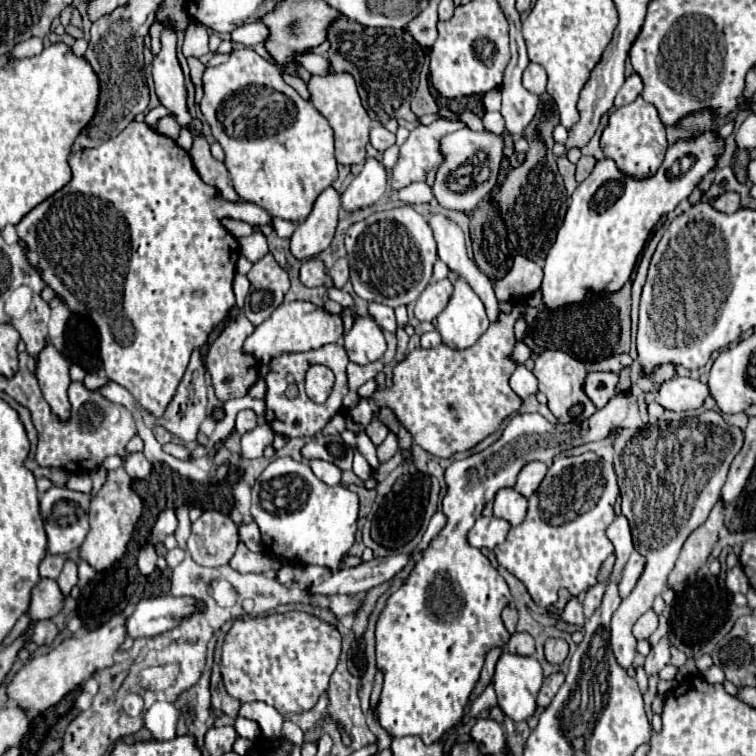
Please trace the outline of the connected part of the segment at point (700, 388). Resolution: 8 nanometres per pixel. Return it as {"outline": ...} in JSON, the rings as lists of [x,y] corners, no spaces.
{"outline":[[[677,377],[661,385],[657,393],[657,403],[669,411],[689,411],[699,409],[709,397],[709,387],[693,377]]]}

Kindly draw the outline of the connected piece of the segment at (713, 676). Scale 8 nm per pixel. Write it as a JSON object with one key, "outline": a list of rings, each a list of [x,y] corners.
{"outline":[[[711,665],[705,673],[703,673],[703,679],[709,683],[709,685],[715,685],[715,683],[723,683],[725,681],[725,673],[717,667],[717,665]]]}

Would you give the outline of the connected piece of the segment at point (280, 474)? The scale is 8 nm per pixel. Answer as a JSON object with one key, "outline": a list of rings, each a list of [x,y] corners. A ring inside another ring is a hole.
{"outline":[[[291,457],[273,459],[251,489],[251,515],[259,525],[265,551],[271,557],[277,557],[289,563],[299,561],[299,563],[321,565],[331,571],[337,571],[341,559],[349,553],[355,541],[357,511],[359,511],[359,497],[355,491],[343,485],[333,485],[333,487],[325,485],[321,479],[313,475],[307,463],[297,463]]]}

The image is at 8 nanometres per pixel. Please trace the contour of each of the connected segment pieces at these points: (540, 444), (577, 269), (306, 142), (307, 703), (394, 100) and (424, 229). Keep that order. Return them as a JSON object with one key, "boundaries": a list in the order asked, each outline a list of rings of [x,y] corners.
{"boundaries":[[[[517,413],[505,427],[499,441],[487,447],[481,453],[475,453],[467,459],[453,461],[445,471],[447,493],[443,497],[443,513],[447,525],[441,533],[429,543],[423,551],[423,557],[415,563],[413,571],[405,583],[389,595],[385,609],[377,619],[375,629],[375,649],[377,649],[377,669],[383,673],[383,691],[377,703],[377,717],[381,727],[391,737],[419,735],[425,745],[431,745],[445,737],[461,719],[469,703],[469,695],[475,689],[485,655],[493,647],[503,647],[509,641],[509,633],[503,625],[501,611],[513,601],[511,591],[505,579],[497,573],[491,561],[467,541],[467,531],[481,517],[483,507],[495,497],[503,487],[513,487],[519,471],[529,461],[543,461],[551,465],[553,457],[563,451],[565,441],[561,443],[561,433],[557,425],[549,423],[539,413]]],[[[703,133],[693,141],[677,141],[667,149],[661,169],[645,181],[625,177],[609,159],[599,161],[571,195],[563,225],[545,257],[541,283],[543,307],[559,309],[581,303],[595,291],[619,291],[629,281],[655,223],[691,195],[701,177],[715,165],[721,149],[723,141],[717,133]]],[[[253,49],[233,51],[227,63],[207,67],[203,75],[203,89],[205,95],[201,101],[201,111],[211,125],[215,139],[225,151],[225,167],[237,195],[243,201],[267,209],[273,217],[281,217],[291,223],[303,221],[311,213],[319,193],[337,179],[333,129],[329,121],[281,79],[277,65],[271,65],[259,57]]],[[[303,611],[273,613],[267,617],[237,619],[223,641],[219,671],[225,683],[225,689],[231,697],[247,701],[263,701],[273,705],[281,715],[293,713],[301,715],[315,707],[321,693],[327,691],[329,679],[337,667],[341,655],[341,635],[333,623],[325,623],[319,617]]],[[[337,17],[327,27],[327,41],[331,43],[329,61],[335,71],[353,73],[361,101],[371,119],[387,123],[391,117],[415,121],[415,115],[409,109],[409,103],[415,95],[419,83],[419,71],[423,67],[423,49],[413,41],[413,37],[399,29],[371,29],[363,25],[349,25],[347,17]]],[[[407,205],[379,211],[353,223],[345,233],[345,249],[355,293],[365,301],[377,301],[393,309],[413,303],[423,293],[429,285],[433,263],[437,261],[437,249],[427,219]]]]}

